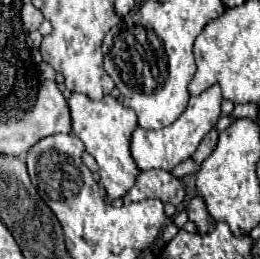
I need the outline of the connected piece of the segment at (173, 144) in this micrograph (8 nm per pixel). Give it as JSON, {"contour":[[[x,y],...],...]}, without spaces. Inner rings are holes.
{"contour":[[[210,86],[198,98],[196,96],[190,98],[188,108],[172,126],[166,126],[160,130],[144,130],[142,126],[138,126],[132,134],[132,158],[138,164],[138,168],[140,170],[160,168],[160,170],[170,172],[174,166],[178,166],[180,162],[190,158],[194,154],[194,150],[198,148],[200,140],[216,126],[216,122],[220,118],[220,104],[222,104],[220,86]]]}

